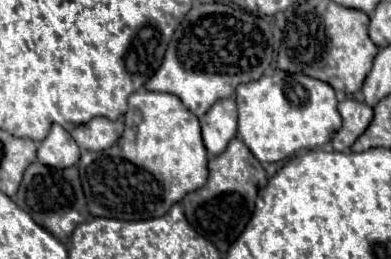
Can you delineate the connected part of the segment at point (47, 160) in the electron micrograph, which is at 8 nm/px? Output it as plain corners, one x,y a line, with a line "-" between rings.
52,125
48,137
38,145
38,161
48,167
64,169
80,159
80,147
60,125

